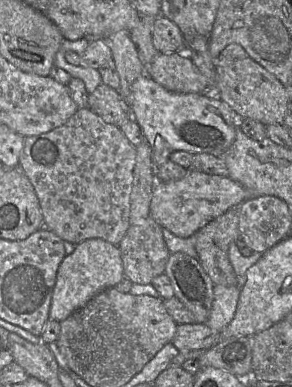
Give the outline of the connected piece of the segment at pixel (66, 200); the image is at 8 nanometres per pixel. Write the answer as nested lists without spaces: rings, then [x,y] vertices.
[[[87,108],[78,109],[62,126],[24,138],[19,166],[31,182],[43,215],[43,225],[63,241],[75,245],[100,238],[118,245],[130,226],[130,193],[136,148],[116,125],[106,123]]]

